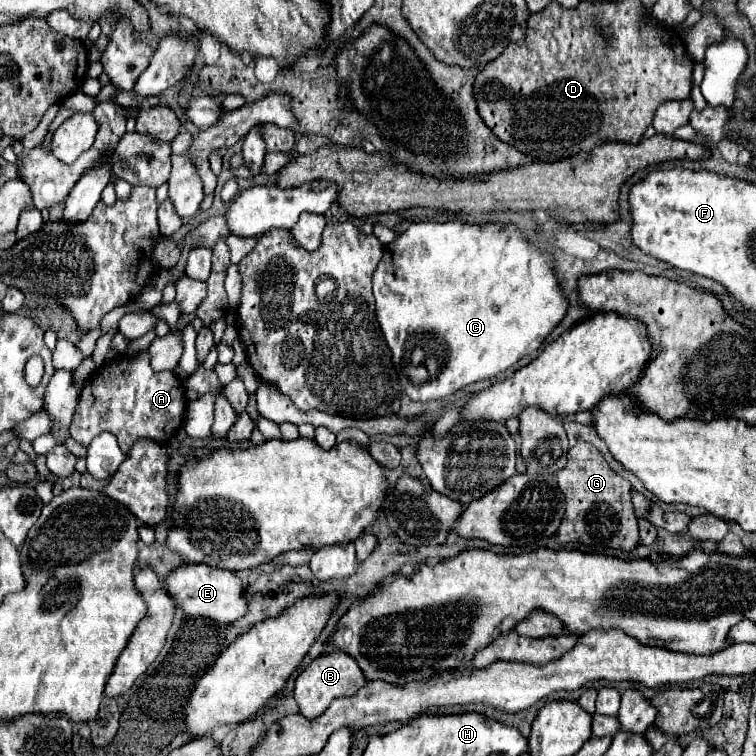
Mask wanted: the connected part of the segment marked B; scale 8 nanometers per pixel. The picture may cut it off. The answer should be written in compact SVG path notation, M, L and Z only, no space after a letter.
M331 650L319 658L315 658L295 680L295 692L293 692L293 698L299 706L299 712L313 720L317 716L321 716L329 704L335 700L335 698L341 698L341 696L353 696L357 694L357 690L365 684L365 676L359 668L359 664L355 662L353 656L341 652L341 650Z

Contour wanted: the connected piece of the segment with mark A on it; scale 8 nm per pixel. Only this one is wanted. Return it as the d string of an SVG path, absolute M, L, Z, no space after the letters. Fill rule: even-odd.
M147 352L139 356L119 356L109 366L101 366L85 384L79 406L71 422L71 436L89 446L101 432L113 432L121 450L127 454L129 446L139 438L149 438L159 444L167 442L183 424L185 416L185 386L173 372L155 372L149 364Z

